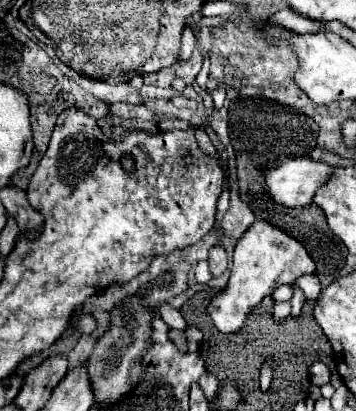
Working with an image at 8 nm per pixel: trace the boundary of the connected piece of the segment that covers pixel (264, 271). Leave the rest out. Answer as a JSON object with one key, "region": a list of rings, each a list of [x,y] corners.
{"region":[[[256,220],[248,232],[240,238],[234,248],[234,266],[230,274],[228,286],[212,300],[208,306],[208,314],[220,332],[238,332],[248,312],[264,298],[270,296],[278,286],[290,284],[304,274],[314,274],[316,266],[306,248],[296,242],[296,238],[288,236],[284,230],[272,226],[270,222]]]}

